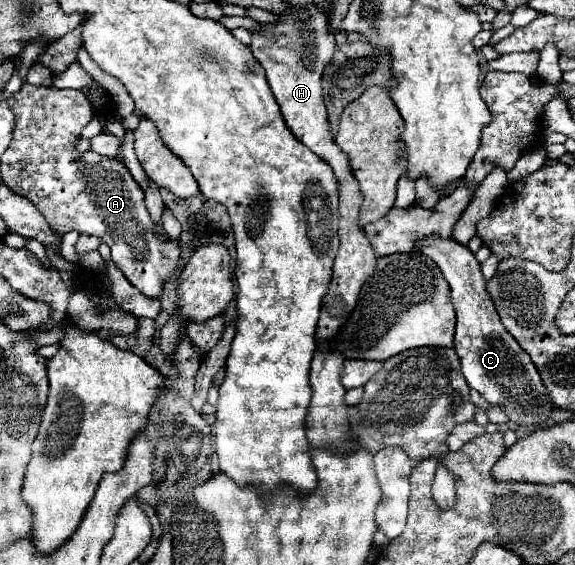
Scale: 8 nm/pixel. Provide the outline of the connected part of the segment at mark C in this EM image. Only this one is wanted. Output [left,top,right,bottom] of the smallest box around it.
[420,236,552,424]

